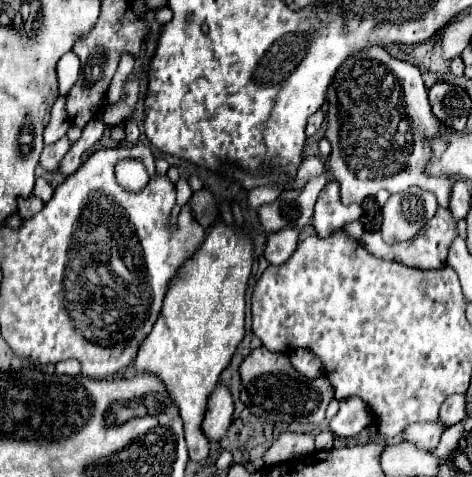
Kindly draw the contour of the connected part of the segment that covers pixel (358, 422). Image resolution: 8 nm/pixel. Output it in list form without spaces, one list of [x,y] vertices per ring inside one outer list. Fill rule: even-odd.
[[[350,397],[340,402],[338,413],[330,421],[330,430],[336,436],[350,438],[366,430],[368,426],[374,424],[374,414],[372,408],[358,397]]]

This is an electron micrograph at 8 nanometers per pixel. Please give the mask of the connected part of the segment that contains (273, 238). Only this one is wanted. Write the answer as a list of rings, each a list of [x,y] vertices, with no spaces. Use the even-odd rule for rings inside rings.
[[[282,228],[278,232],[272,232],[268,236],[268,244],[264,250],[266,260],[270,264],[286,262],[298,246],[298,236],[300,236],[300,228]]]

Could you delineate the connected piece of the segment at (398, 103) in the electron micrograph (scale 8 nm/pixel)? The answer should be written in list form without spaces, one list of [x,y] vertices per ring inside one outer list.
[[[382,46],[364,48],[362,52],[346,58],[336,76],[332,78],[328,86],[326,112],[328,112],[328,124],[324,136],[332,144],[328,168],[332,172],[332,178],[340,184],[344,204],[362,202],[366,196],[374,196],[382,188],[390,192],[400,192],[410,186],[420,186],[436,194],[438,206],[448,208],[450,188],[456,178],[424,176],[424,160],[428,160],[428,136],[436,132],[436,116],[430,110],[428,90],[422,82],[418,66],[390,56],[388,50]]]

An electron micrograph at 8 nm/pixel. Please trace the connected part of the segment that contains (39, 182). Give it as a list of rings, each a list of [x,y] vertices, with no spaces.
[[[36,178],[36,186],[34,186],[34,196],[42,198],[44,202],[48,202],[52,198],[52,186],[44,180],[44,178]]]

